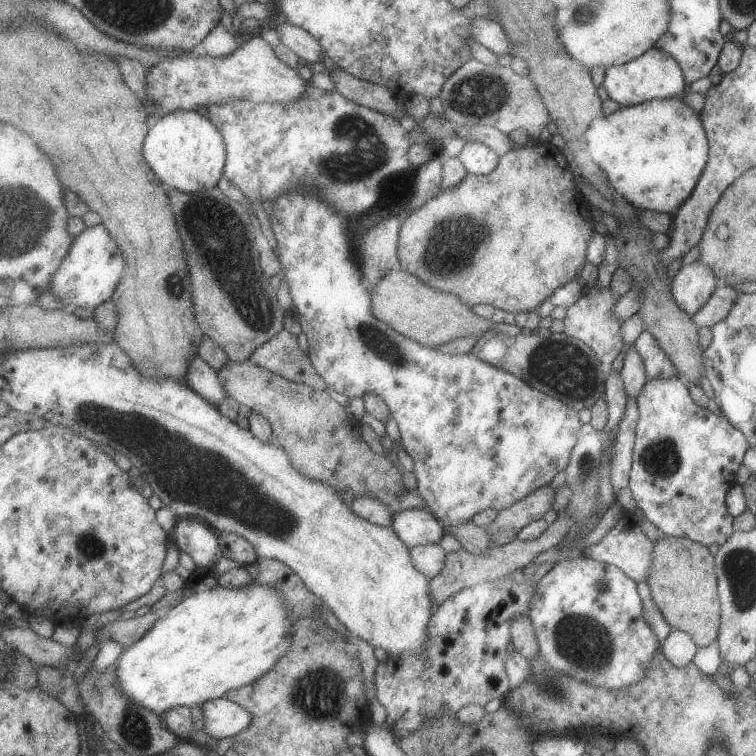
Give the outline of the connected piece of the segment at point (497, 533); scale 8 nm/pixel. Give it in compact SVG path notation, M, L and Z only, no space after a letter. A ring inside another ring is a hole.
M547 484L542 489L526 496L522 501L503 509L496 521L487 527L494 538L494 546L503 546L513 542L522 528L541 520L543 514L551 510L555 489Z

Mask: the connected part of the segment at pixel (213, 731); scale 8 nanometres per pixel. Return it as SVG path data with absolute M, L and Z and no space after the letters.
M227 695L207 701L200 707L206 718L205 730L215 738L233 737L250 727L251 713L234 703Z

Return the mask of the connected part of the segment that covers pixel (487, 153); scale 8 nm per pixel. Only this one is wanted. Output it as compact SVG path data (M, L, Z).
M477 141L465 144L458 157L468 172L477 176L493 172L500 163L500 154L496 150Z

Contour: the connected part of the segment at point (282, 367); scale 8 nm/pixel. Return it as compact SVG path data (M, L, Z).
M284 329L253 353L249 360L290 381L303 383L320 391L328 387L310 355L301 352L297 335Z

